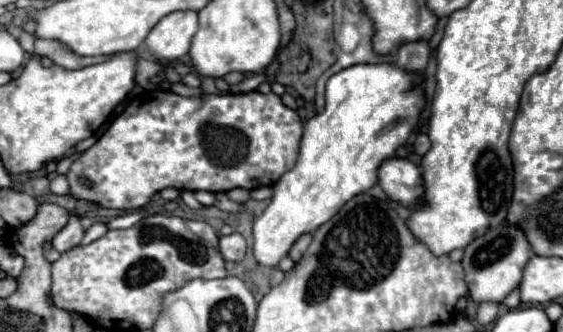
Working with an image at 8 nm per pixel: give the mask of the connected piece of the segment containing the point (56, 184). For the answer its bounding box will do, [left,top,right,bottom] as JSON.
[50,175,68,195]

